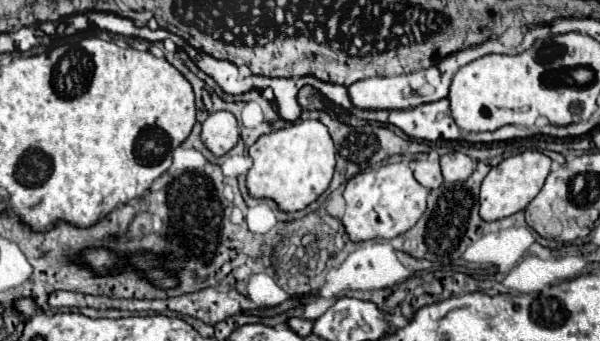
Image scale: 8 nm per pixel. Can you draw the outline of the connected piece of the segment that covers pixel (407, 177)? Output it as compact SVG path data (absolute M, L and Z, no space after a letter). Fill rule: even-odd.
M406 162L386 164L378 170L356 174L346 182L344 200L346 212L342 224L352 242L372 240L372 238L394 238L410 230L426 210L428 190L418 184L410 166Z

